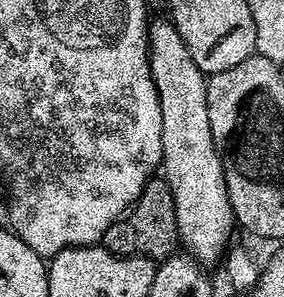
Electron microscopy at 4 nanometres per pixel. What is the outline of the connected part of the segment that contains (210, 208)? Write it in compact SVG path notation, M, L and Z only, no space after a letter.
M153 20L148 27L148 62L162 107L162 177L174 195L178 231L183 248L201 265L211 267L225 256L234 218L226 191L220 153L210 131L208 77L190 59L182 35L171 20Z

